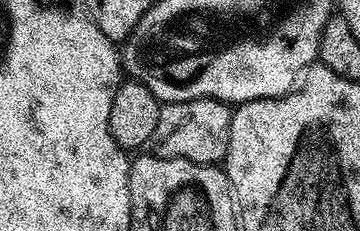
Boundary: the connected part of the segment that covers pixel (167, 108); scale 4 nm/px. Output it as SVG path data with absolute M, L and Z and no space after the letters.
M191 99L163 104L158 113L158 126L152 134L151 154L160 159L189 159L195 163L219 164L230 145L232 113L233 108L221 99Z

